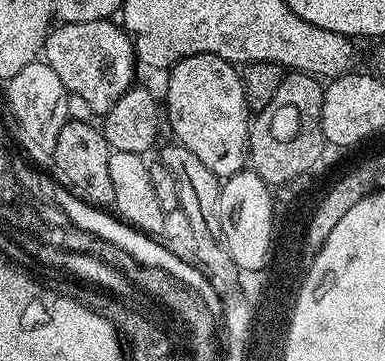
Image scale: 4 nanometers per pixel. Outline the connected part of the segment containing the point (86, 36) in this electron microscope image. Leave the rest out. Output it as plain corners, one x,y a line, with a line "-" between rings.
110,19
62,23
51,30
44,44
44,61
56,69
56,77
60,77
67,92
84,97
98,117
110,111
114,102
135,82
134,46
126,31
115,23

